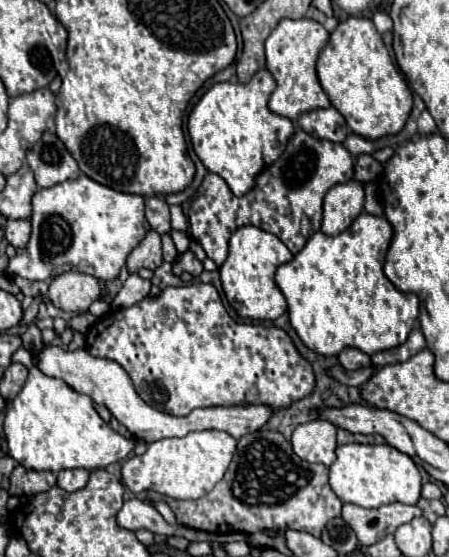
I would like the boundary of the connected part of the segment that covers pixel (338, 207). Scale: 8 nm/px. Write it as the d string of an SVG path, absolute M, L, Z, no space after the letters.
M347 181L331 187L323 199L321 231L327 235L337 235L345 231L363 211L363 201L363 187L357 181Z

